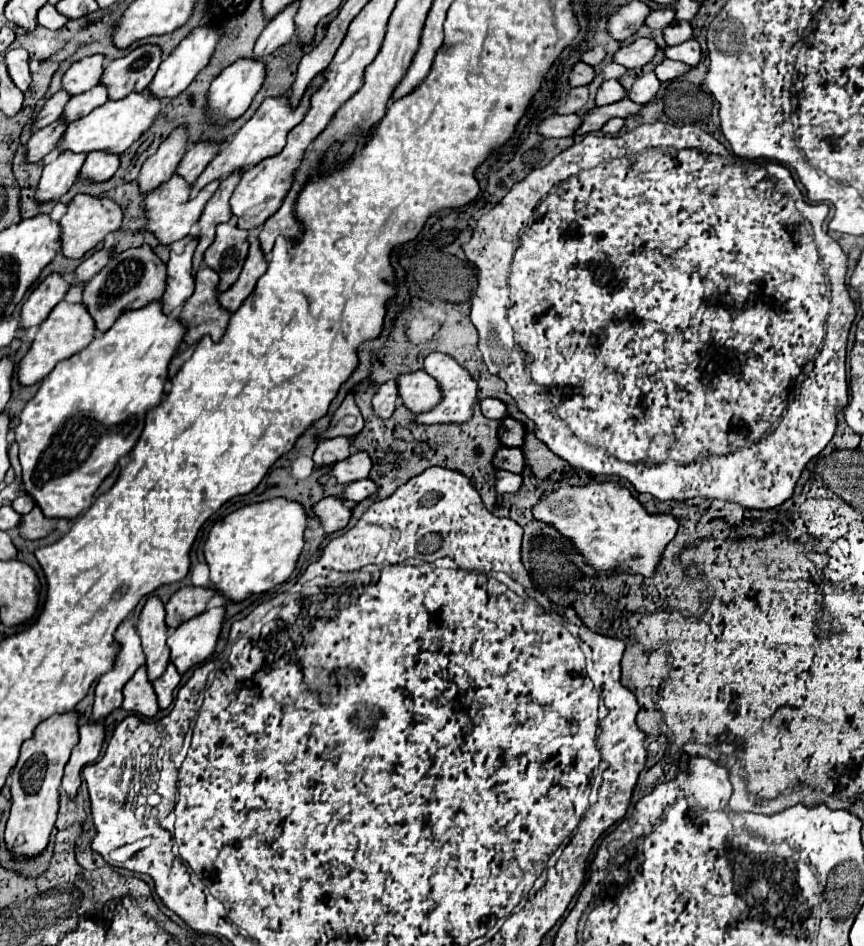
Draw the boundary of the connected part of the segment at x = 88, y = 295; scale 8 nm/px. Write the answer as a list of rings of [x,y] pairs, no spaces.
[[[148,245],[128,249],[118,257],[110,259],[110,263],[92,279],[92,283],[86,283],[82,293],[82,305],[94,319],[98,333],[104,333],[114,325],[114,321],[122,313],[142,309],[148,303],[162,299],[166,289],[164,281],[166,281],[166,265],[152,253]]]

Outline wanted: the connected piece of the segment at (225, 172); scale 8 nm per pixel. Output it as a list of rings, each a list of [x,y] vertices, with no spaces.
[[[318,75],[318,79],[314,79],[314,87],[310,87],[310,91],[306,91],[306,99],[302,99],[302,107],[298,107],[298,111],[286,111],[286,97],[282,97],[282,99],[264,99],[264,103],[252,115],[252,119],[232,137],[230,143],[226,143],[224,149],[220,149],[220,153],[208,163],[208,167],[196,179],[196,183],[190,191],[190,199],[194,199],[198,195],[198,191],[204,189],[208,183],[212,183],[216,179],[222,181],[232,173],[246,171],[250,167],[256,167],[260,161],[278,155],[282,151],[282,147],[286,145],[288,131],[302,121],[302,111],[306,111],[306,103],[308,103],[310,95],[318,89],[318,83],[322,83],[322,75]]]

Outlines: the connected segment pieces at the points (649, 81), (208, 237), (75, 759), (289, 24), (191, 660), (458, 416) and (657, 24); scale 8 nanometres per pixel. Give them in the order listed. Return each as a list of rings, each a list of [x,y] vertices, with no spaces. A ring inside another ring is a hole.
[[[644,73],[642,77],[638,77],[634,83],[632,83],[632,87],[630,87],[630,91],[628,91],[628,97],[634,101],[634,103],[648,103],[654,95],[656,95],[656,91],[658,91],[658,87],[660,87],[660,81],[656,79],[656,75],[654,73]]]
[[[234,175],[234,179],[226,179],[226,183],[220,183],[220,187],[216,189],[216,193],[210,197],[210,201],[206,203],[200,219],[198,219],[198,245],[194,249],[194,257],[192,257],[192,273],[198,271],[200,263],[202,263],[202,255],[204,251],[210,247],[210,243],[214,241],[214,231],[216,225],[226,223],[232,215],[230,215],[230,195],[234,191],[234,187],[238,185],[238,179],[242,175]]]
[[[92,719],[80,721],[78,731],[80,731],[80,741],[72,751],[72,757],[64,769],[64,779],[62,779],[62,789],[70,797],[76,797],[76,791],[82,781],[80,779],[82,769],[96,761],[100,747],[104,743],[104,723],[102,721],[92,721]]]
[[[292,3],[286,11],[282,11],[282,15],[278,15],[278,19],[270,21],[262,35],[258,37],[256,45],[254,45],[254,59],[264,59],[266,55],[274,53],[278,47],[282,47],[284,43],[288,43],[294,35],[294,11],[298,9],[298,3]]]
[[[224,607],[204,611],[202,615],[184,621],[178,629],[170,633],[168,637],[170,661],[174,663],[180,675],[184,675],[190,667],[204,663],[212,657],[224,613],[226,613]]]
[[[430,353],[424,361],[424,371],[438,381],[440,391],[442,391],[442,401],[434,409],[430,409],[428,413],[418,413],[414,417],[414,423],[418,423],[418,425],[464,423],[466,419],[470,419],[472,417],[472,407],[476,403],[476,393],[478,393],[474,379],[470,379],[470,373],[444,353]]]
[[[664,7],[664,9],[658,9],[658,11],[652,11],[648,17],[646,17],[646,27],[650,29],[664,29],[670,25],[670,21],[674,21],[674,11],[670,7]]]

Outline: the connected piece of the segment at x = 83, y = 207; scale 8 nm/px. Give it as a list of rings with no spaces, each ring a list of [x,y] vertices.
[[[76,195],[70,203],[68,203],[68,211],[66,215],[60,219],[60,227],[62,227],[62,255],[68,259],[80,259],[84,257],[92,247],[96,247],[108,233],[116,231],[122,223],[122,211],[120,207],[106,199],[106,197],[90,197],[90,195]]]

